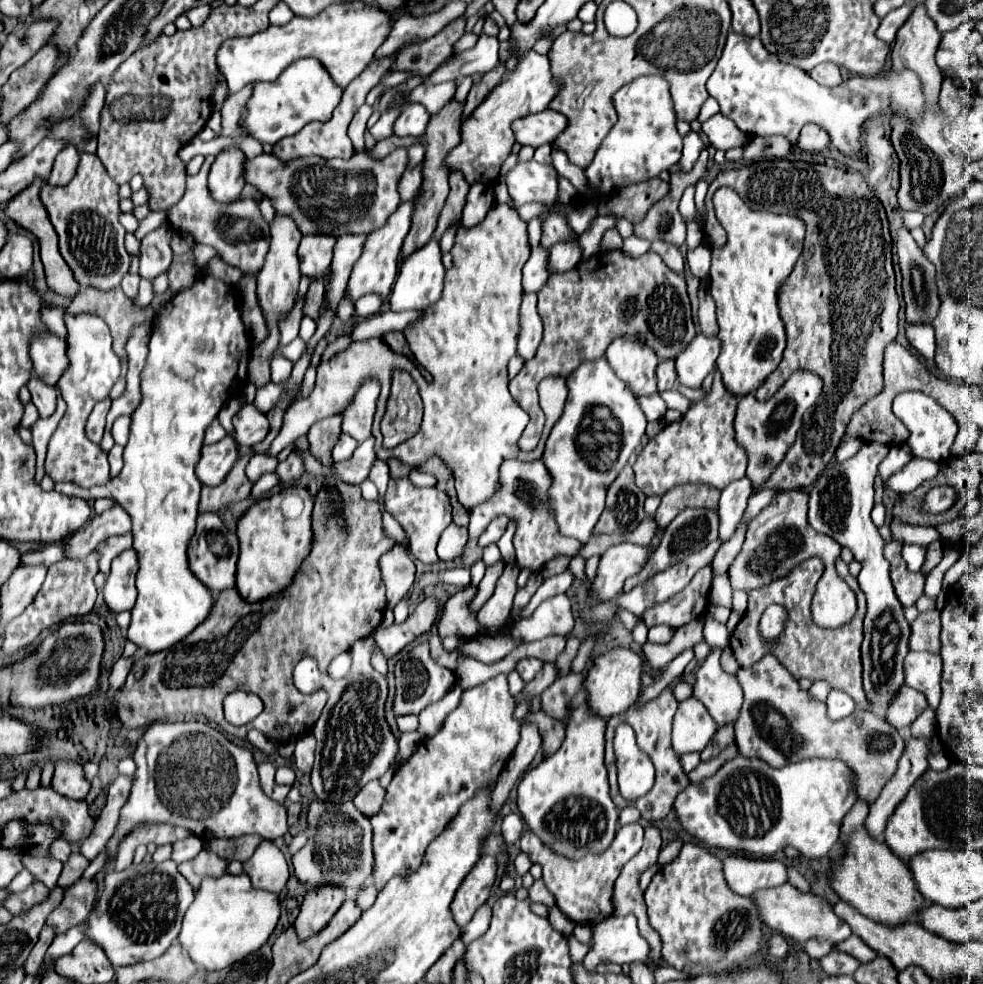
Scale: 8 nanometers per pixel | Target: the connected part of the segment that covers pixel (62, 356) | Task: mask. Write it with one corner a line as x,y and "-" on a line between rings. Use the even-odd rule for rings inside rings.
53,333
49,337
39,337
31,343
31,361
35,375
51,385
57,387
61,375
67,371
69,359
67,359
67,345
63,339
57,339

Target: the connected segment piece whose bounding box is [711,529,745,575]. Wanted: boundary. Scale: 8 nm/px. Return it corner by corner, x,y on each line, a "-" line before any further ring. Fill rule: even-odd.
739,529
739,531
735,531
735,535
733,535
727,543
723,543
723,547
717,551
717,555
715,555
713,563
711,563
715,575
727,575
733,559
735,559
735,557
739,555
739,551
741,551
743,539
745,539
745,533

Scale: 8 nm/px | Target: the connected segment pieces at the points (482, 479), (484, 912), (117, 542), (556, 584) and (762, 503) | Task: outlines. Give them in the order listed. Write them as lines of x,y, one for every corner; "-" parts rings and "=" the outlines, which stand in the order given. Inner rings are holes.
493,205
481,223
477,223
477,225
473,225
473,227
469,227
469,229
463,227
463,225
457,227
455,245
453,245
453,249
451,249
451,255
453,255
453,267
445,273
443,299
439,299
439,303
427,307
427,309
421,313
423,317
421,317
419,321
411,323
411,325
405,329
405,331
407,331
407,339
409,339
409,349
413,351
415,359
419,361
421,367
425,367
425,369
433,375
433,383
429,385
429,389
425,389
427,395
421,395
421,397
423,397
423,405
425,405
423,423
421,423
417,435
413,435
411,439
407,439
407,441
401,443
401,445
397,445
395,449
385,449
385,447
381,445
381,439
379,439
379,423
381,423
381,417
383,417
383,413
385,413
385,407
381,407
381,405
385,405
385,399
387,399
387,397
381,393
379,399
377,399
377,411
375,411
375,421
373,421
373,437
377,439
377,441
375,441
377,457
383,459
383,461
387,461
389,457
397,457
397,459
401,459
401,461
405,461
405,463
409,463
409,465
417,465
417,463
421,463
423,459
431,457
433,453
439,453
439,457
447,461
447,465
451,467
451,471
453,471
453,475
455,475
455,489
457,489
459,501
463,503
463,507
471,509
471,507
475,507
477,503
489,499
489,497
495,493
495,489
497,489
497,471
499,471
499,465
501,465
505,459
519,459
519,461
535,461
535,459
541,459
550,431
553,429
555,421
557,421
557,419
561,417
561,413
563,413
563,405
565,405
565,399
567,399
567,385
565,385
565,379
563,379
563,377
547,377
547,379
543,379
543,381
539,383
539,405
541,405
541,409
543,409
545,413
544,430
535,451
529,451
529,453
519,451
517,439
519,439
519,435
523,433
523,427
529,423
529,415
511,399
511,395
509,395
509,391
507,391
507,385
509,385
507,361
515,355
515,337
517,337
517,331
519,331
519,303
521,303
521,297
523,297
523,289
521,289
521,269
523,269
523,265
527,263
527,259
529,259
527,223
525,223
523,219
519,219
519,215
517,215
513,209
509,209
507,205
=
483,905
483,907
475,913
475,917
471,919
471,923
463,927
461,941
465,941
465,943
469,945
473,939
477,939
479,935
483,935
483,933
487,931
487,927
489,927
489,919
491,919
491,907
489,907
489,905
=
131,531
125,533
125,535
107,537
103,543
99,543
97,551
99,551
99,555
101,555
101,559
99,559
101,571
103,571
105,575
109,575
109,571
111,571
111,561
113,561
119,553
123,553
125,549
131,549
131,547
133,547
133,535
131,535
=
563,571
559,575
553,575
549,579
543,581
543,585
537,589
537,593
531,597
531,601
519,611
519,617
531,617
533,611
543,603
543,599
549,599
553,595
559,595
559,593
565,593
573,583
573,575
571,571
=
765,489
765,491
751,495
741,521
748,525
749,522
755,516
757,516
763,508
765,508
767,505
769,505
769,503
771,503
771,501
773,501
778,493
779,491
776,489

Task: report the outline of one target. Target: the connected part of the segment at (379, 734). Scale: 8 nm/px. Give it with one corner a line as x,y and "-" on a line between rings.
373,637
359,639
351,647
353,665
343,679
331,679
321,675
315,659
305,657
293,671
295,685
313,685
329,695
329,701
313,725
317,739
315,765
311,771
311,785
319,799
341,801
355,797
357,791
371,779
379,779
393,763
399,745
385,719
387,679
371,665
371,653
375,649

